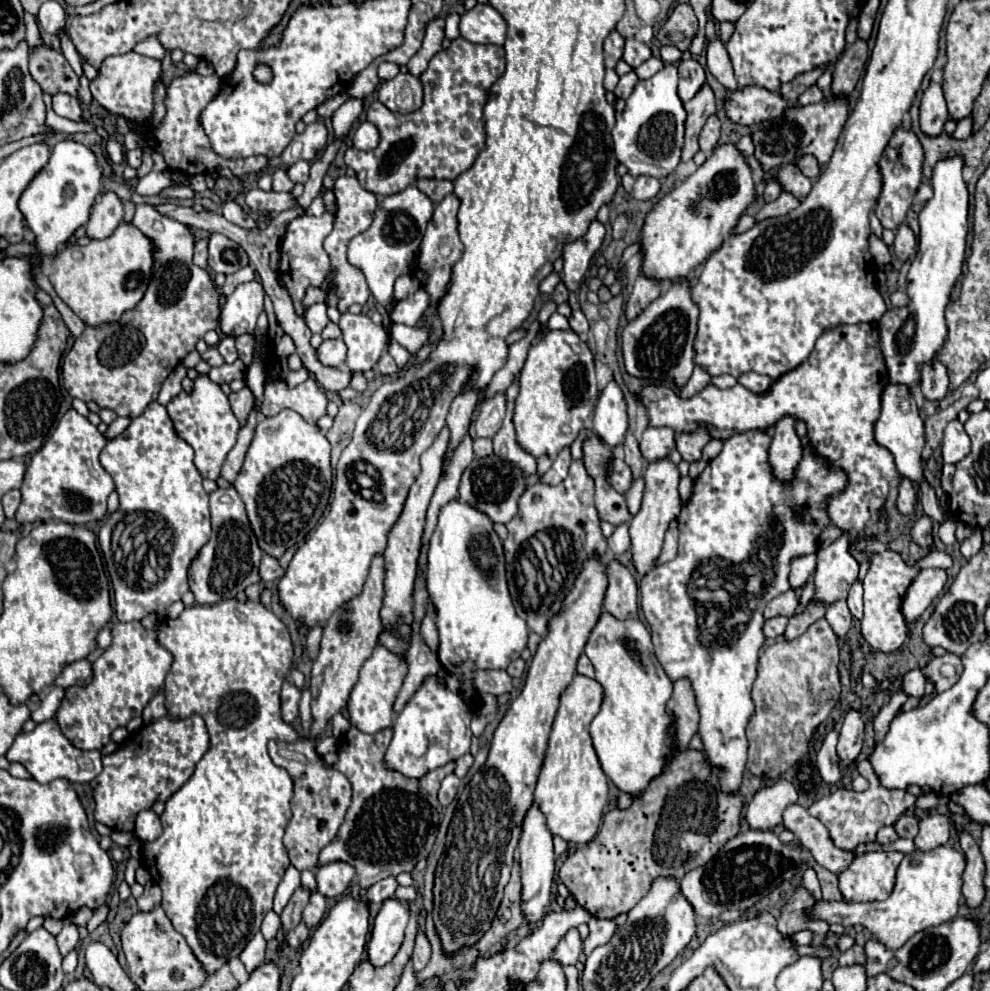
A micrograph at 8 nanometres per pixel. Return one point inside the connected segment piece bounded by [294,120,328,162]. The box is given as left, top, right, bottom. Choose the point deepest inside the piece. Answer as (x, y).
(314, 138)

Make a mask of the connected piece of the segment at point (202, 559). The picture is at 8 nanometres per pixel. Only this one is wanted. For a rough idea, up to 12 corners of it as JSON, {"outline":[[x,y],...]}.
{"outline":[[234,488],[212,492],[212,536],[188,572],[198,604],[260,582],[262,550]]}

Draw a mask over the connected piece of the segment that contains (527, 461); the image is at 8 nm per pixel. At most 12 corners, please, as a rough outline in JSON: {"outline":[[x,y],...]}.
{"outline":[[518,378],[508,388],[508,410],[500,432],[492,438],[494,454],[522,468],[536,472],[536,458],[516,442],[512,408],[518,396]]}

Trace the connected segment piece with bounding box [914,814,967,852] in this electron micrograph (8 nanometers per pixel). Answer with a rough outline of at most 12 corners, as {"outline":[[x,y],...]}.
{"outline":[[940,814],[920,820],[916,850],[946,844],[952,829],[967,831]]}

